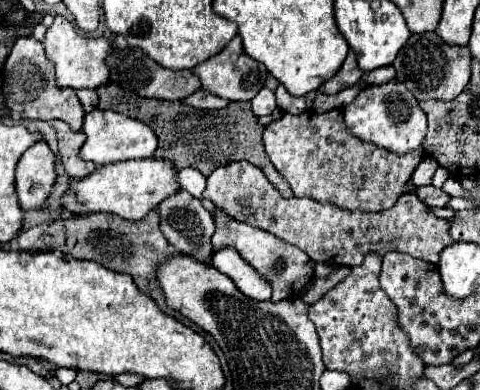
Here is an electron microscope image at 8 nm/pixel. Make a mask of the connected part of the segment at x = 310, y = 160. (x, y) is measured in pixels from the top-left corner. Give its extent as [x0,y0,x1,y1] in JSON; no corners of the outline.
[263,109,423,211]

